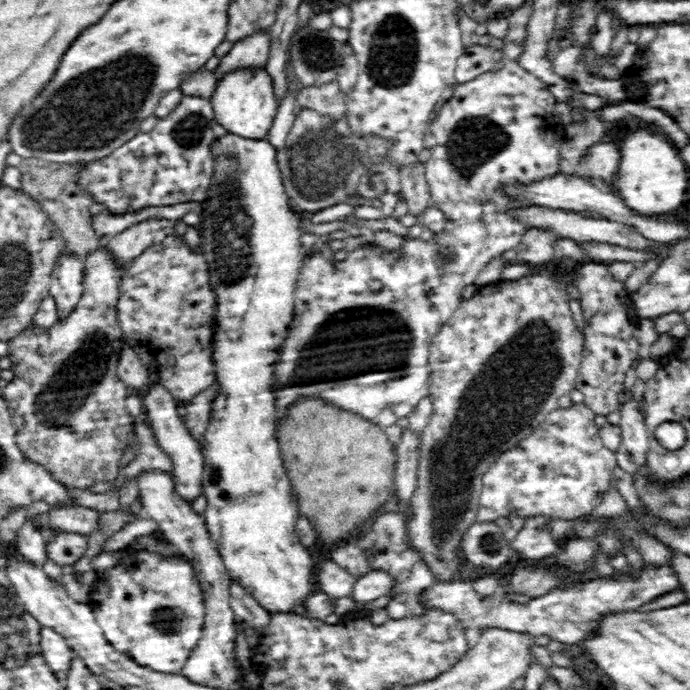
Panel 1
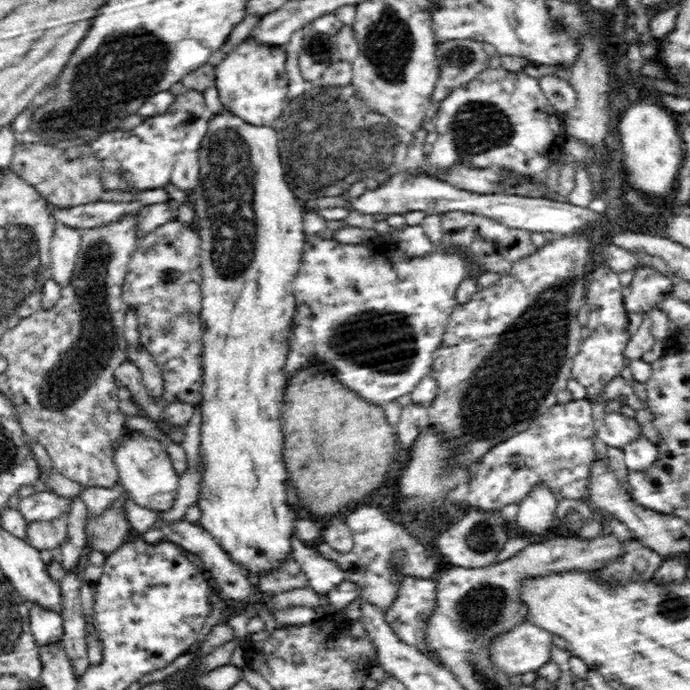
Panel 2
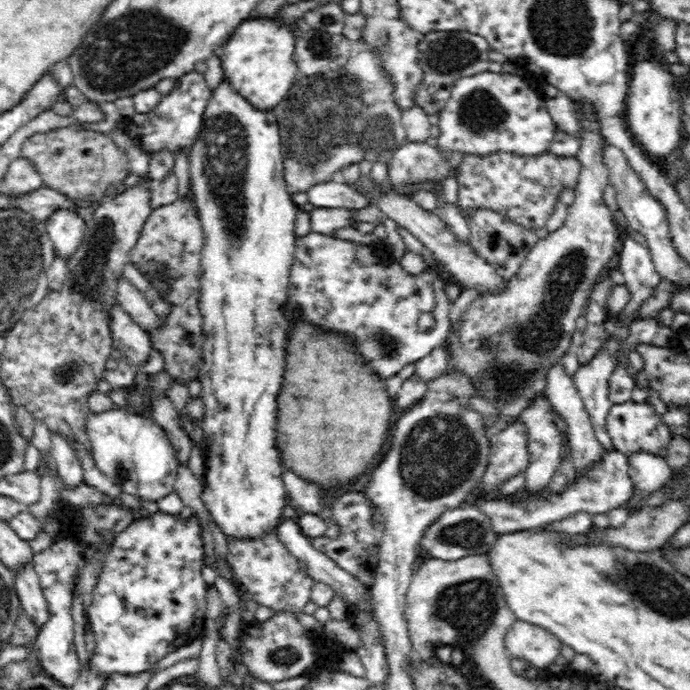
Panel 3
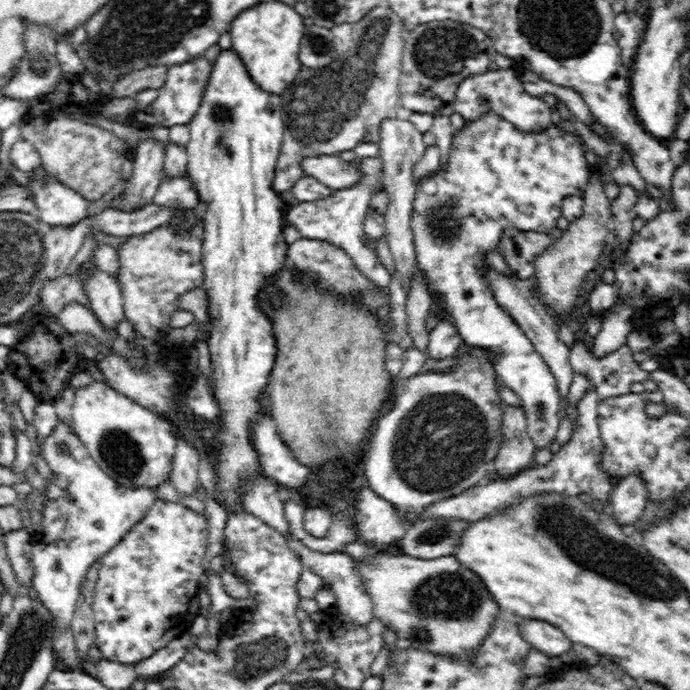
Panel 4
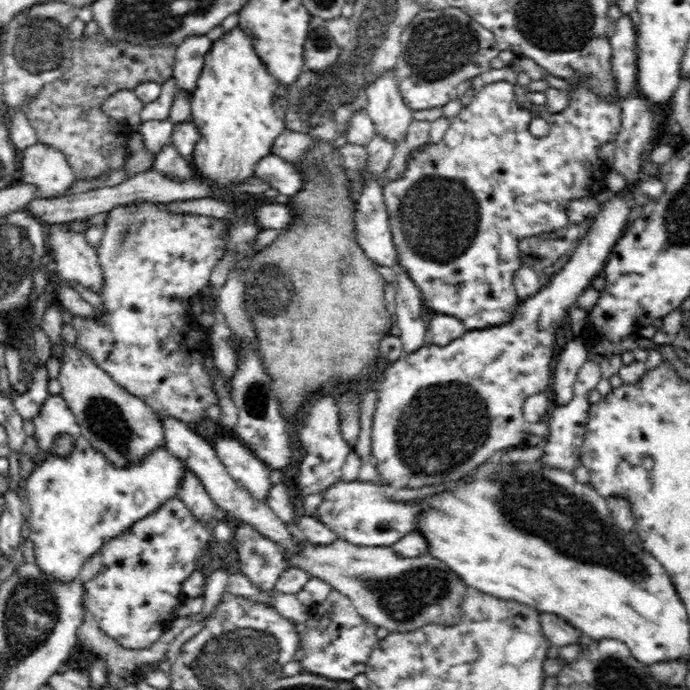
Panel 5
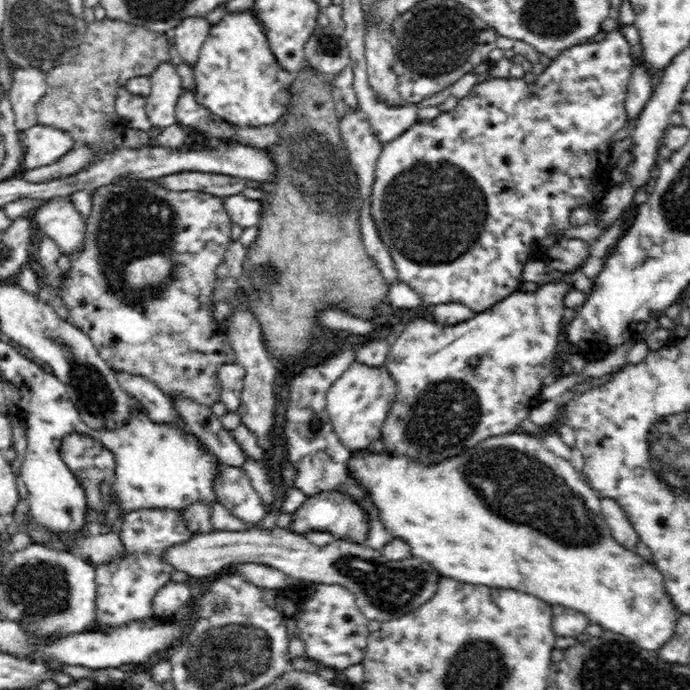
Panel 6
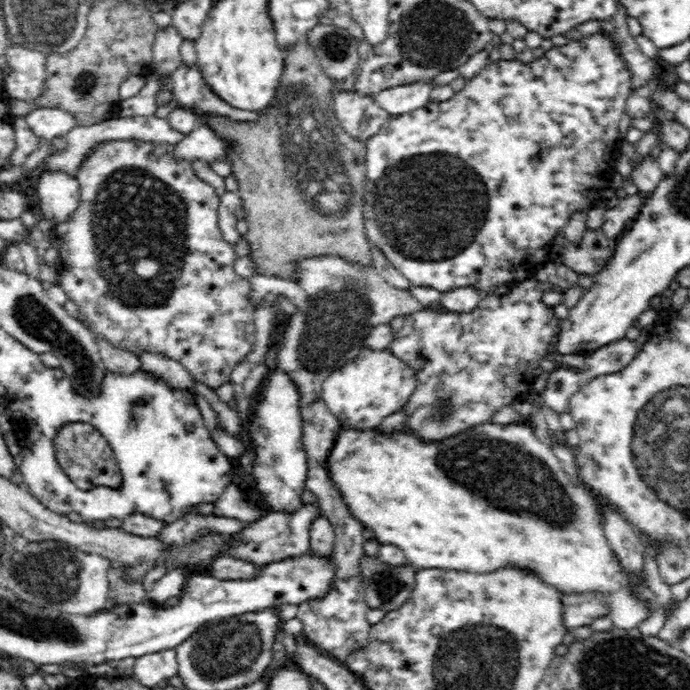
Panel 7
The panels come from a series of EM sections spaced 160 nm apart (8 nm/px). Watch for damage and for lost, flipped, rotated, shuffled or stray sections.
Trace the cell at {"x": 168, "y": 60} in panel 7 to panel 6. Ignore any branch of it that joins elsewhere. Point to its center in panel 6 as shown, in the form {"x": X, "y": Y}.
{"x": 166, "y": 85}

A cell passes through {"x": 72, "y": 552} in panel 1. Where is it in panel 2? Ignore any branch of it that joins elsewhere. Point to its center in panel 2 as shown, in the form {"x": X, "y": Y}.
{"x": 44, "y": 536}

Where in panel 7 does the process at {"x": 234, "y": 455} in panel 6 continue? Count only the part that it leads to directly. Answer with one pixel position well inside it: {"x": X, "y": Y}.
{"x": 163, "y": 368}

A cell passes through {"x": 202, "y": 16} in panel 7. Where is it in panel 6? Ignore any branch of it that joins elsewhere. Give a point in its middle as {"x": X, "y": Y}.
{"x": 190, "y": 37}

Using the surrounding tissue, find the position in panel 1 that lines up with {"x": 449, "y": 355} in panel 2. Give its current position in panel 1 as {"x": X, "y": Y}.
{"x": 449, "y": 355}

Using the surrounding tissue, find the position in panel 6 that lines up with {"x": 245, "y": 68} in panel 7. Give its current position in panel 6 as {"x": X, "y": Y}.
{"x": 245, "y": 68}

